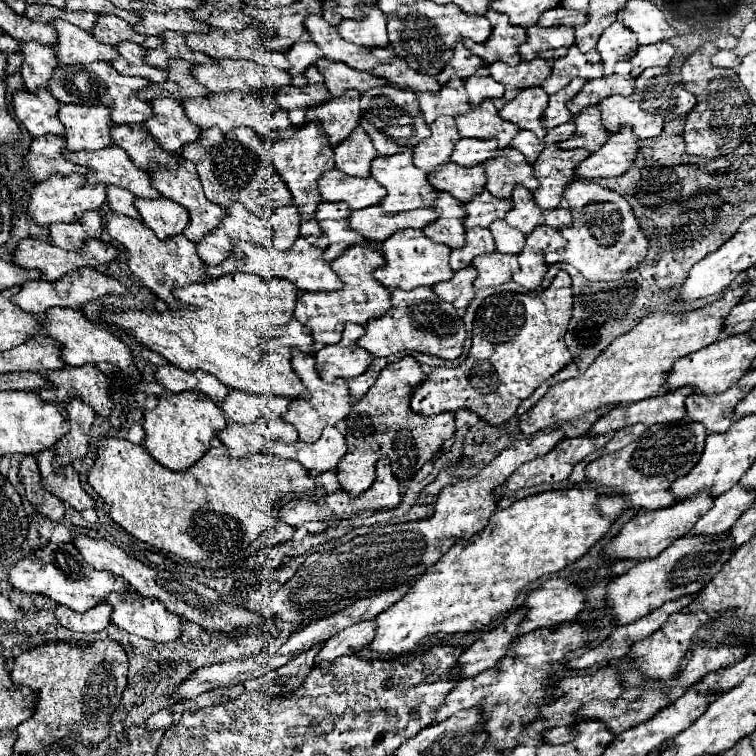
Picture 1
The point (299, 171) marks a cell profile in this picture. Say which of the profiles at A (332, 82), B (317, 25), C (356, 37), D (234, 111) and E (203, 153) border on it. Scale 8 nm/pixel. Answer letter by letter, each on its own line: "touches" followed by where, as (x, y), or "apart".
A: apart
B: apart
C: apart
D: touches (286, 138)
E: touches (279, 173)

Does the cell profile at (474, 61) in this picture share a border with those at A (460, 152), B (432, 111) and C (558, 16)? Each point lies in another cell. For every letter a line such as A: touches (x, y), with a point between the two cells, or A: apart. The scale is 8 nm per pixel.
A: apart
B: touches (452, 78)
C: apart

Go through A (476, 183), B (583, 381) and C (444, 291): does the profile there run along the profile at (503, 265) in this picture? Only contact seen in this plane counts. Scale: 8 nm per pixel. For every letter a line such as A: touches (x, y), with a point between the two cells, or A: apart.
A: apart
B: apart
C: touches (476, 276)

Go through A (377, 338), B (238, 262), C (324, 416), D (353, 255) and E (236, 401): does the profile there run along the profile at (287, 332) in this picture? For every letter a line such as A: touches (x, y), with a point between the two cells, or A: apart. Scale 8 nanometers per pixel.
A: apart
B: touches (260, 277)
C: touches (296, 372)
D: touches (299, 321)
E: touches (260, 394)

